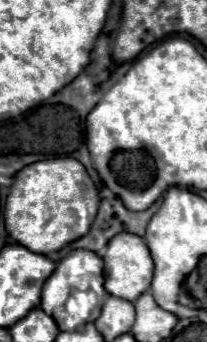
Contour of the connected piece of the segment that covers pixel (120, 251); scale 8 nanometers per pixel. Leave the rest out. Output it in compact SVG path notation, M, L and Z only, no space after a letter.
M117 233L107 245L103 263L105 263L105 289L111 295L127 299L127 301L135 301L141 293L149 289L151 277L153 277L153 259L149 255L145 241L139 235Z

